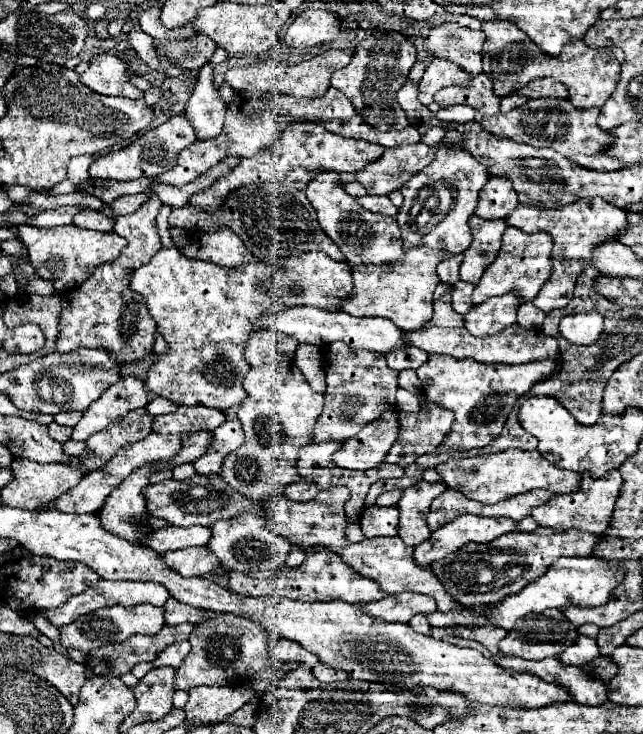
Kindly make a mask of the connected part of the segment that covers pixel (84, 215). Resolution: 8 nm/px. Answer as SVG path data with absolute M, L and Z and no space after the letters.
M84 210L80 214L74 216L74 222L76 226L80 228L92 228L92 230L102 230L102 232L112 232L114 228L114 220L100 214L100 212L94 212L94 210Z

